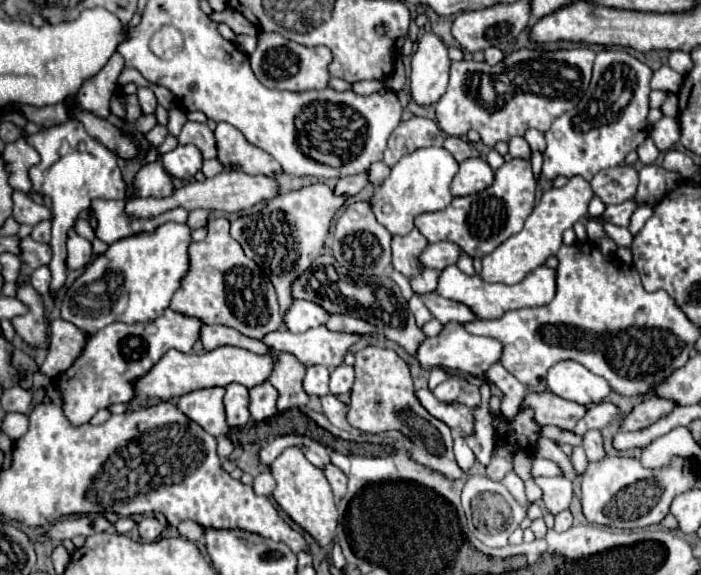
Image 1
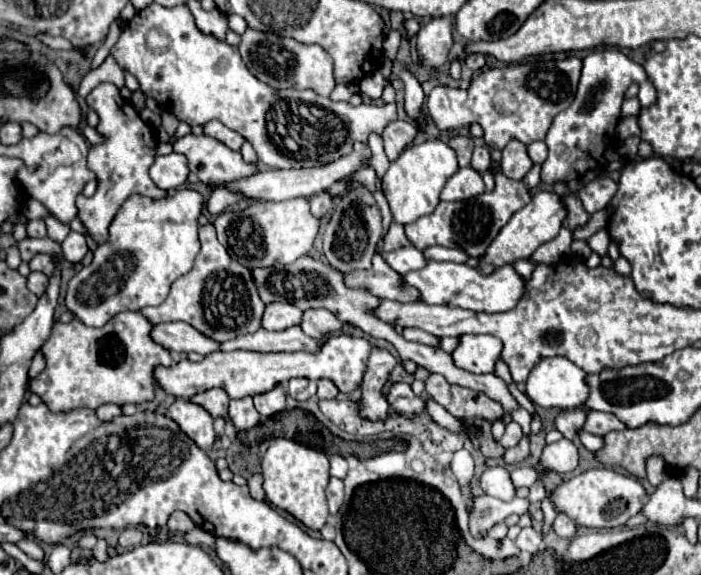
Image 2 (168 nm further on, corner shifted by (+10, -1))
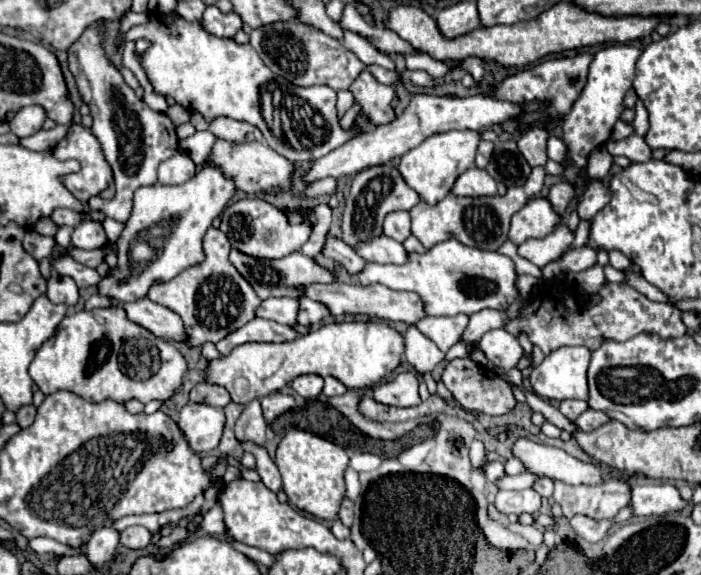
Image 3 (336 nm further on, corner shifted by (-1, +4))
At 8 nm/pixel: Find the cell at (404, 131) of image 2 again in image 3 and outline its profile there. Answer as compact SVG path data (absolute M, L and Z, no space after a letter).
M362 72L348 88L354 102L360 106L360 114L370 124L388 124L394 120L394 110L390 106L394 98L394 88L380 84L370 72Z

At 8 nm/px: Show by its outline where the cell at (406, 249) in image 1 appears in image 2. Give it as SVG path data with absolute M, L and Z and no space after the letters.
M393 221L391 227L389 227L389 233L385 235L385 245L383 245L383 249L385 249L385 251L393 251L393 249L399 249L399 247L407 247L407 245L411 245L411 243L409 243L409 239L405 237L403 227Z

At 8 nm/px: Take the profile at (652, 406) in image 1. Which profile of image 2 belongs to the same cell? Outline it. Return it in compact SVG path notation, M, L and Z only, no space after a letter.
M589 411L587 421L583 425L583 431L595 433L595 435L605 435L605 433L615 431L615 429L625 429L625 425L621 425L621 421L617 421L617 417L613 417L613 413Z

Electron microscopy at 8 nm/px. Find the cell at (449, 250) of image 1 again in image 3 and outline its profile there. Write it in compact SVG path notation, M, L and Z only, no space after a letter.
M384 234L376 236L376 240L356 244L354 252L366 262L378 262L378 264L404 264L406 262L404 246Z

